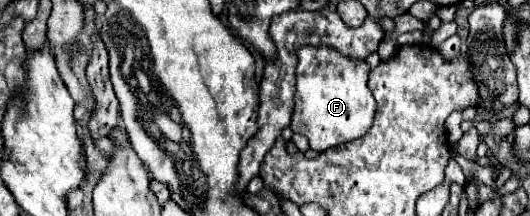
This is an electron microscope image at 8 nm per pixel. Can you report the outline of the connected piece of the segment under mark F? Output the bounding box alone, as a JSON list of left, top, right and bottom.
[292,46,374,152]

